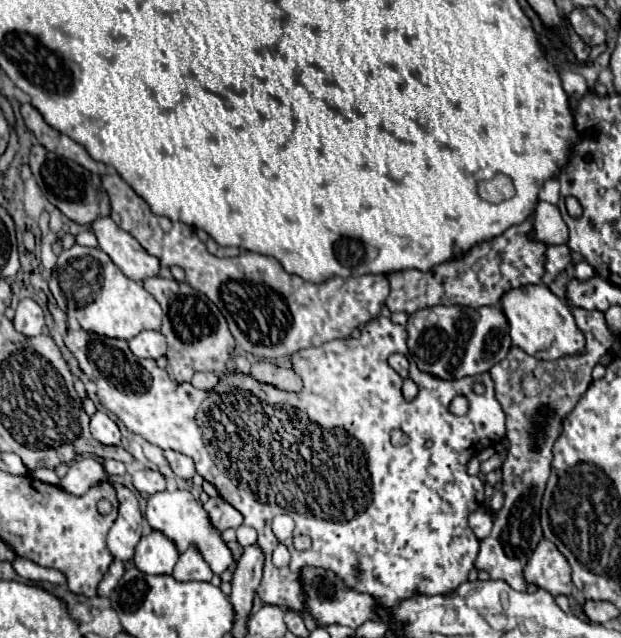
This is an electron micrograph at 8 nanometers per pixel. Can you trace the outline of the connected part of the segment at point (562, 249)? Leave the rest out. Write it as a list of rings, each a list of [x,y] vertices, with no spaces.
[[[549,245],[545,257],[547,257],[547,263],[545,263],[547,273],[545,273],[543,281],[549,283],[559,271],[567,269],[567,265],[569,265],[569,247],[567,245]]]

